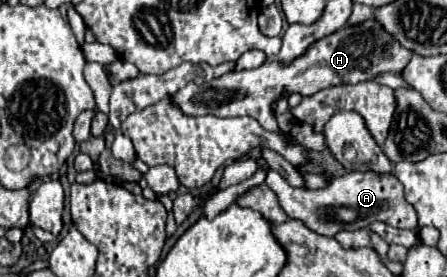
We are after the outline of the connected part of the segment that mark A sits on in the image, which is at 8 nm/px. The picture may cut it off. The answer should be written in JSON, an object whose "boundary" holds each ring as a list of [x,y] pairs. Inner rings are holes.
{"boundary":[[[267,168],[265,184],[277,194],[281,208],[289,218],[301,220],[309,230],[335,236],[339,230],[347,228],[349,232],[363,230],[371,222],[387,222],[395,228],[417,228],[417,214],[415,208],[403,196],[403,184],[395,178],[395,174],[375,174],[373,170],[365,172],[347,172],[341,178],[331,180],[327,188],[321,190],[307,190],[307,188],[293,188],[285,182],[285,178]]]}

